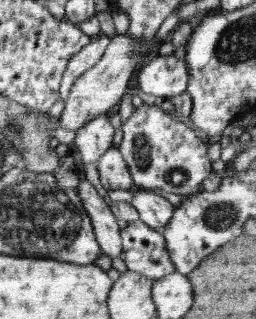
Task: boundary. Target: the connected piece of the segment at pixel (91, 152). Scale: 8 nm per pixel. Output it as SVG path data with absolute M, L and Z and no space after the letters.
M110 113L87 121L81 129L75 131L73 146L78 150L78 160L85 165L97 163L99 157L111 147L114 133Z

